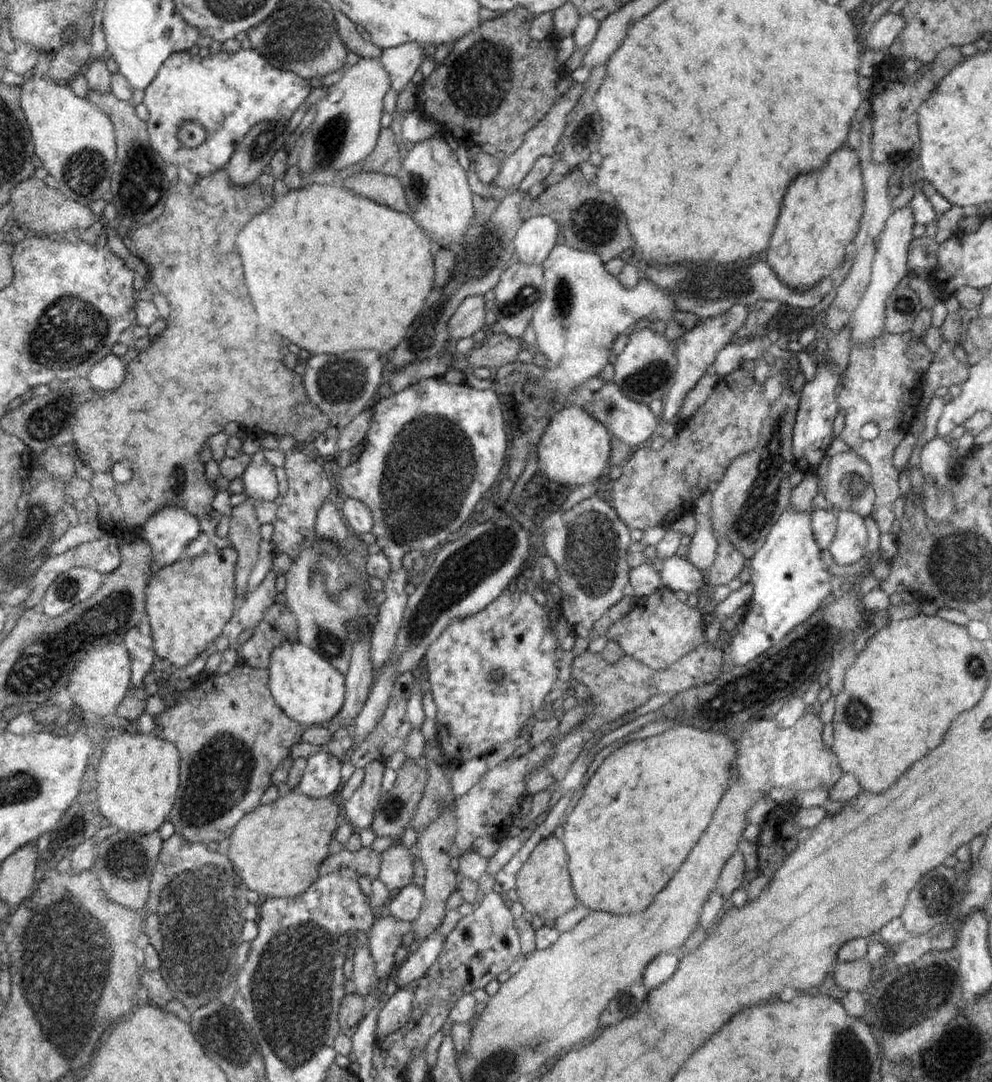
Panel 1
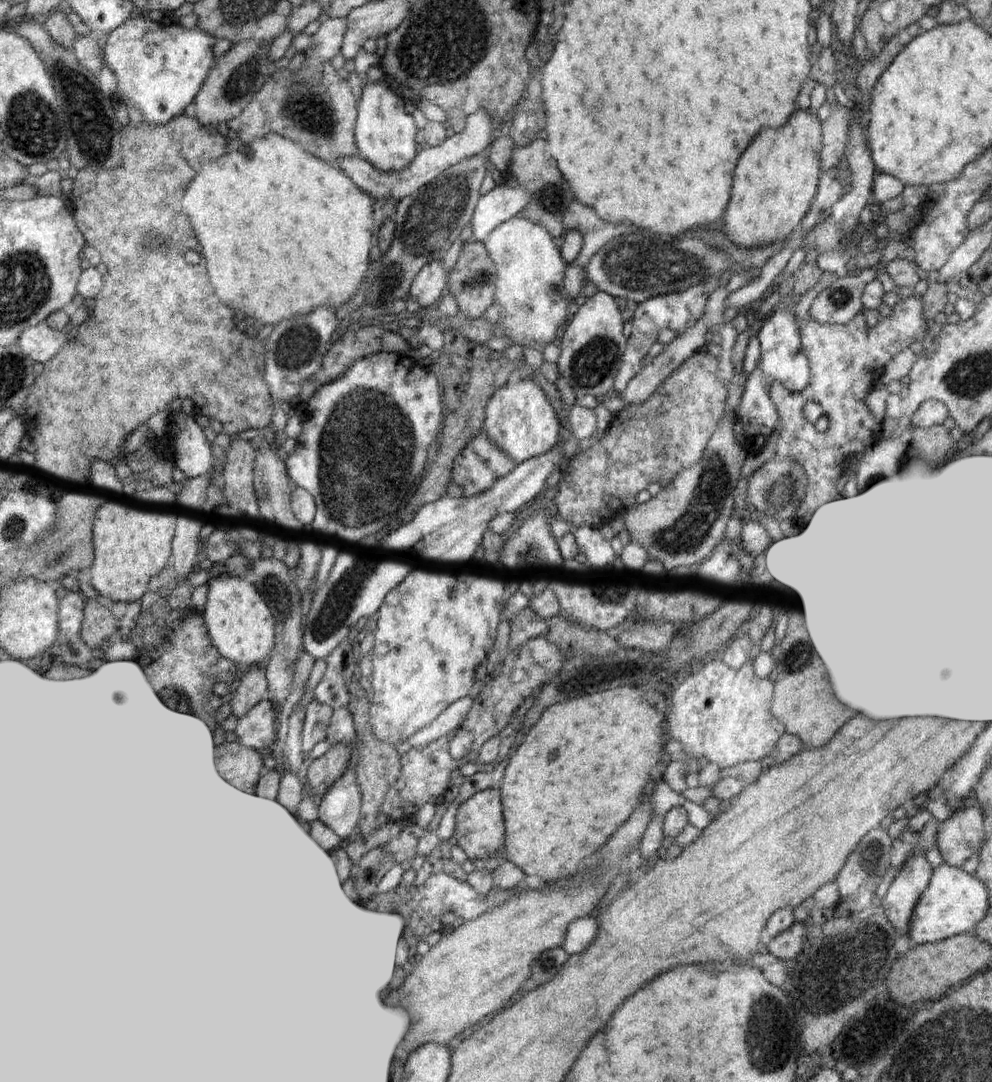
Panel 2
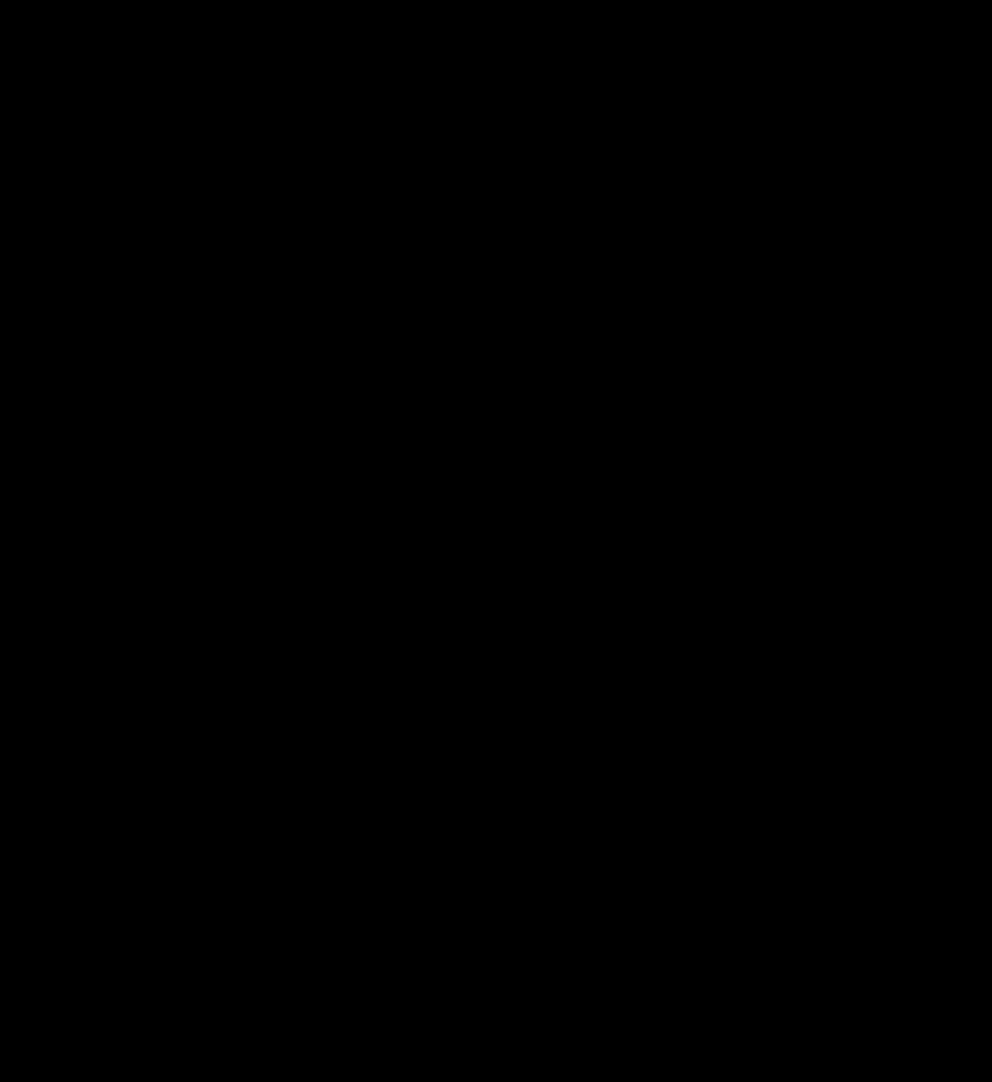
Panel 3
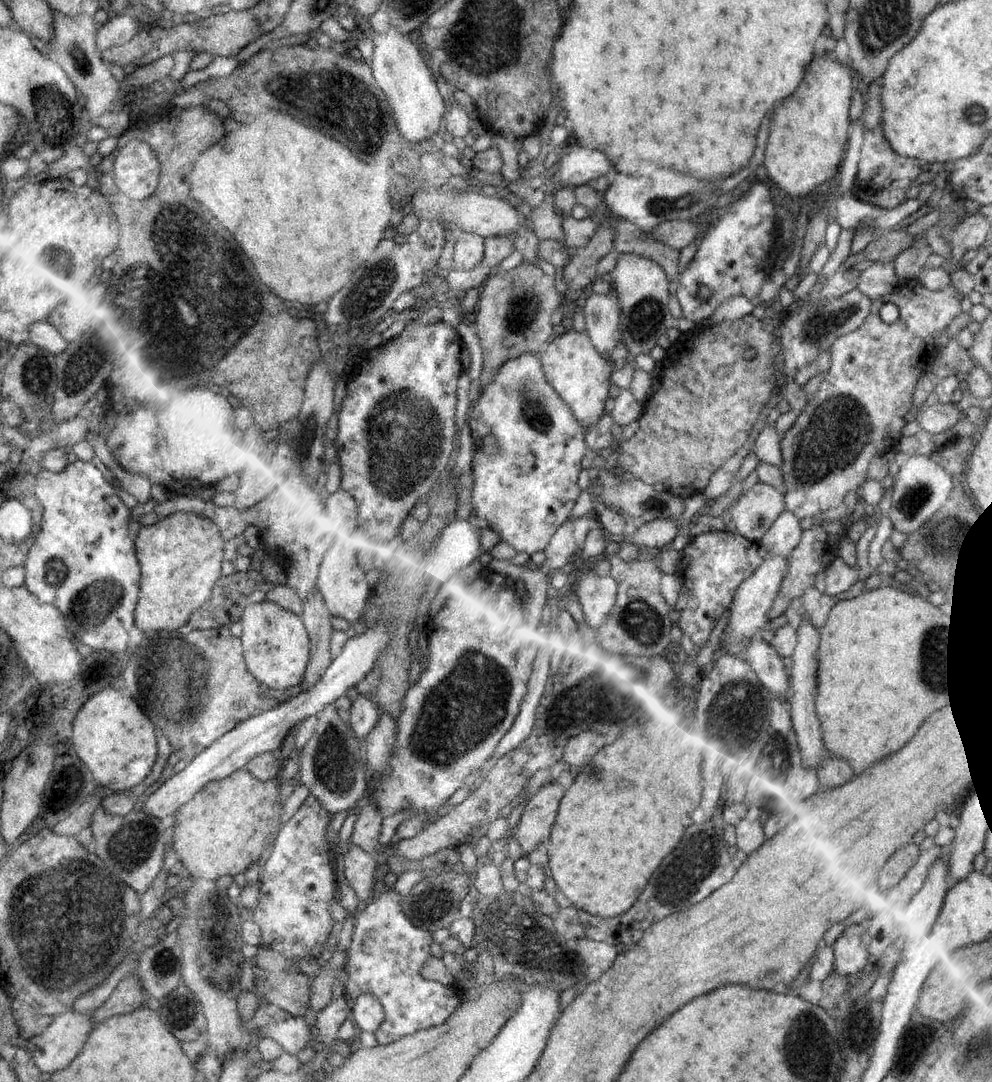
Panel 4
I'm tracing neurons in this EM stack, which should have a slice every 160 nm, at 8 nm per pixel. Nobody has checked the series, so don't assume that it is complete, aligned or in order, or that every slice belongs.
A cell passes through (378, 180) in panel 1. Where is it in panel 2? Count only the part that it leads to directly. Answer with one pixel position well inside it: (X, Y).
(477, 135)

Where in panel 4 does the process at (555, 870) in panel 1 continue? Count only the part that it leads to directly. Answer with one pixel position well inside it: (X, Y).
(536, 822)

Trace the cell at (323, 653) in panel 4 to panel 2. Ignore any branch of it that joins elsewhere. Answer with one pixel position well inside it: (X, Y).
(254, 687)

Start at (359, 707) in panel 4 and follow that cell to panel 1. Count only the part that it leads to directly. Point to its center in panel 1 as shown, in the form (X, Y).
(360, 809)

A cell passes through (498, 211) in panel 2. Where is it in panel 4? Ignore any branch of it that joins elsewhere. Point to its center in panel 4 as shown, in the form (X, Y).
(580, 165)

